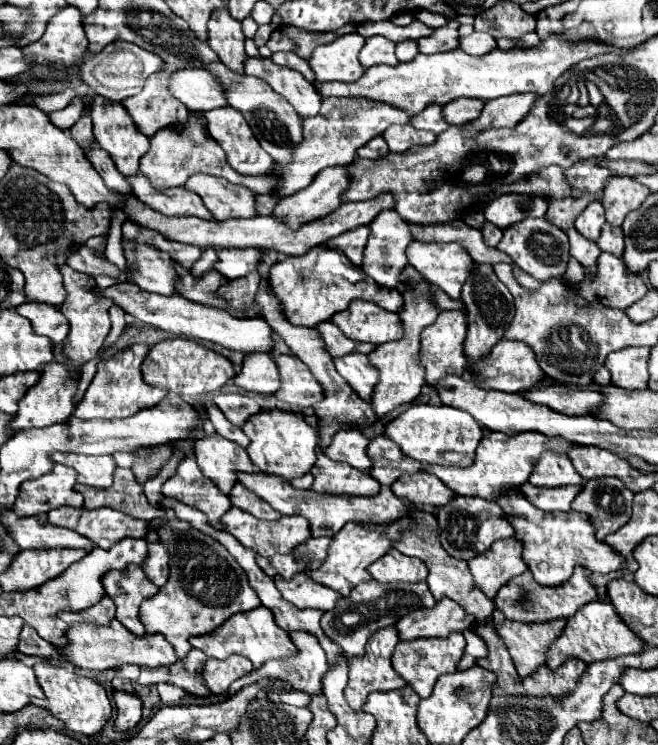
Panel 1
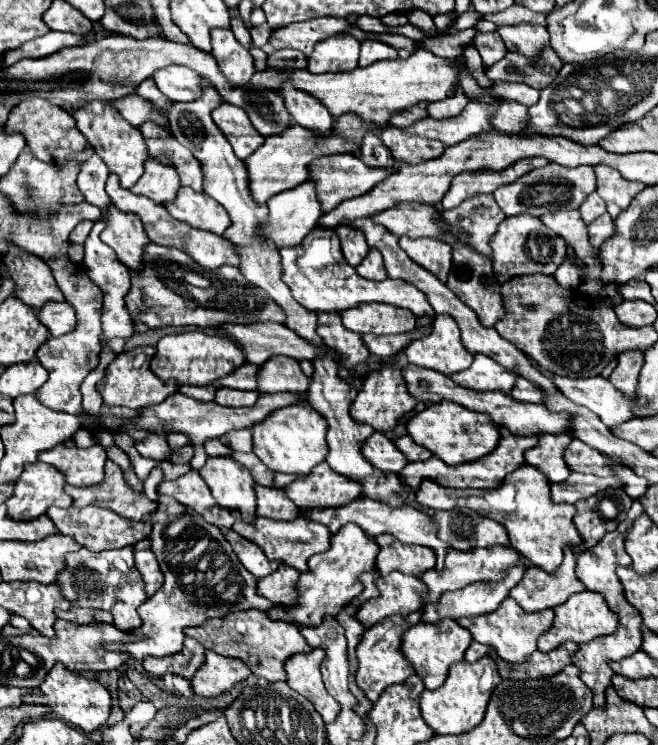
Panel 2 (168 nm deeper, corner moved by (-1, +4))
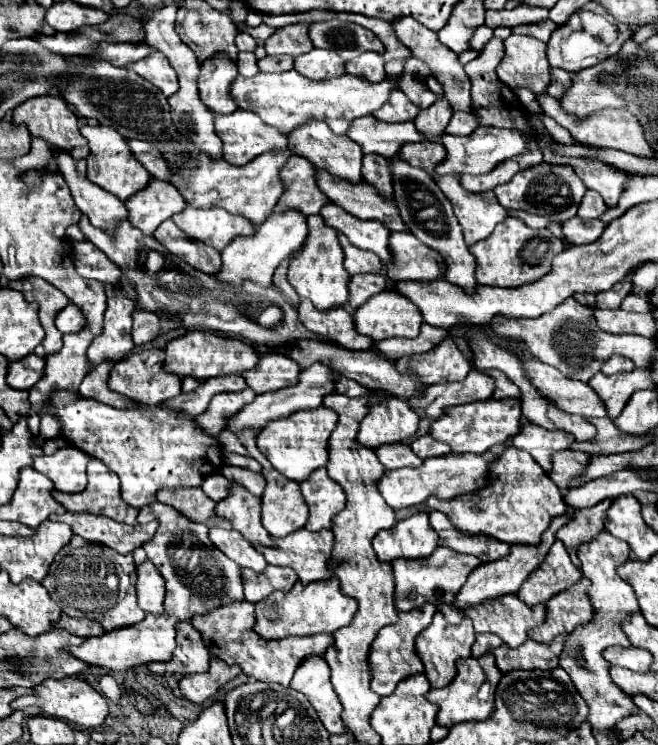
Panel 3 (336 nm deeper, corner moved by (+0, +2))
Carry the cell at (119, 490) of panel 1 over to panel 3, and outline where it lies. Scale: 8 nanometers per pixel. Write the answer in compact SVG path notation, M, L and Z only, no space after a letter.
M91 459L87 465L89 483L79 495L67 495L63 491L53 491L53 497L67 511L85 511L95 515L105 515L121 523L137 523L139 509L123 503L119 495L119 477L99 459Z

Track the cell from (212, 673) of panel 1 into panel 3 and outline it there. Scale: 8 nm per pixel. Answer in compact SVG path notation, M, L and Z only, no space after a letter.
M211 657L209 671L185 675L179 681L179 689L185 695L185 699L193 703L203 703L209 697L213 697L225 683L233 681L241 673L241 667L227 665L221 659Z

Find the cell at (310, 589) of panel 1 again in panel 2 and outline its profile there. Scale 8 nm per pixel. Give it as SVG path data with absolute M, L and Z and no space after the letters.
M280 565L272 575L258 579L256 591L262 597L274 601L274 605L292 605L296 601L296 581L300 577L298 569Z

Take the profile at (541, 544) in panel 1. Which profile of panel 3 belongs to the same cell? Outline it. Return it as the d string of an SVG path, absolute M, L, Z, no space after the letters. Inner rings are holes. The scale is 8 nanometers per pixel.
M507 447L499 455L499 463L495 463L493 471L495 479L483 491L475 491L471 495L459 495L455 499L439 499L431 497L425 505L433 511L441 511L451 517L455 527L467 535L493 535L495 539L509 545L533 545L541 543L543 531L549 527L551 519L567 513L567 503L561 499L561 491L543 475L539 467L535 467L535 459L527 455L527 451L515 451L515 447ZM493 487L501 487L503 495L495 495Z

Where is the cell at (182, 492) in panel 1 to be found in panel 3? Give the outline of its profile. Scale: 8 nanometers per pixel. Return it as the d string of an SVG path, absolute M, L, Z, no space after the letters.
M179 487L179 489L161 489L157 493L157 501L175 507L179 513L187 515L187 519L207 525L217 525L223 529L231 529L227 519L215 515L215 501L203 493L201 487Z

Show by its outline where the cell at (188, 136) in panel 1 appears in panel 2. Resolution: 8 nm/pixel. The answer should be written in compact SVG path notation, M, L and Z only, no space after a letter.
M152 157L144 165L144 175L140 181L130 189L136 195L144 195L158 205L166 205L168 201L176 199L176 193L180 189L180 179L174 167L162 165L160 161L152 161Z

